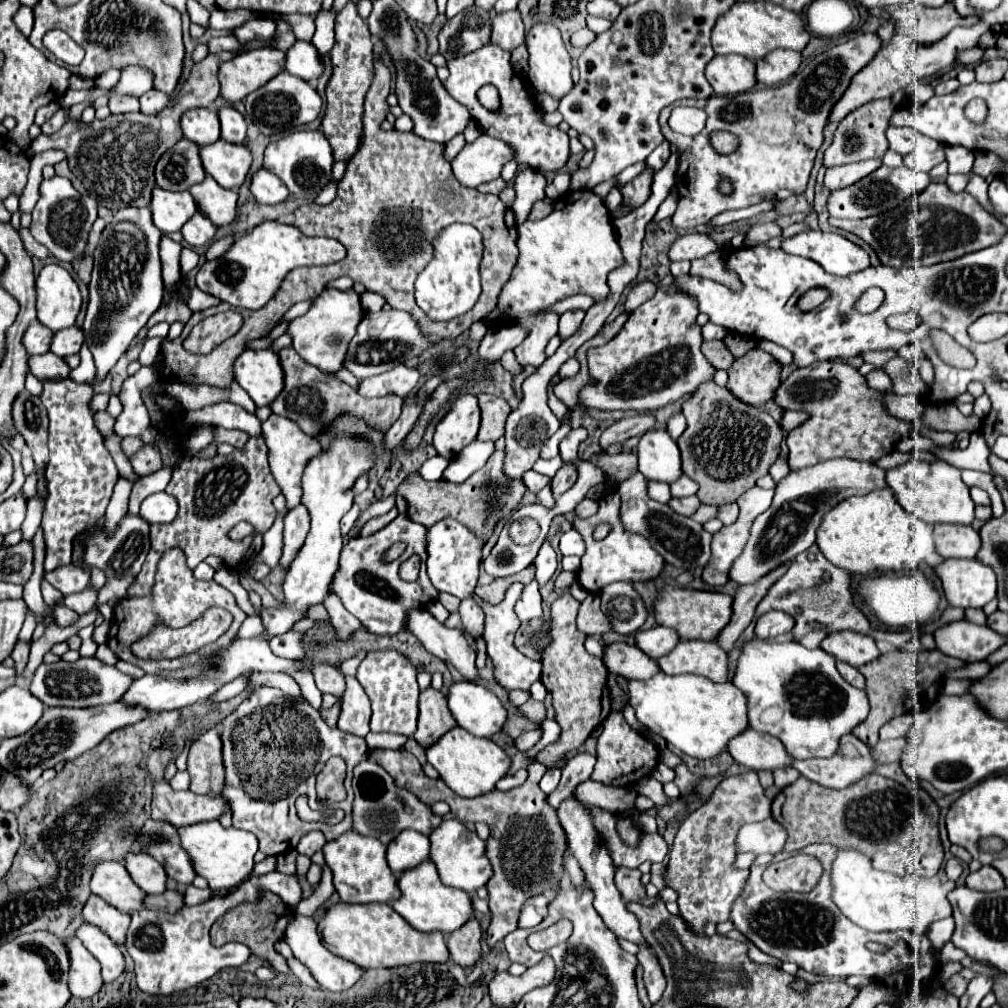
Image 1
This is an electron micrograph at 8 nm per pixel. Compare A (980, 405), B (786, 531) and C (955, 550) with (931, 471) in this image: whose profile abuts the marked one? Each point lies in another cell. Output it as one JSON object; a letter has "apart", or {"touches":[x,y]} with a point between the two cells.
{"A":"apart","B":{"touches":[885,479]},"C":{"touches":[953,522]}}

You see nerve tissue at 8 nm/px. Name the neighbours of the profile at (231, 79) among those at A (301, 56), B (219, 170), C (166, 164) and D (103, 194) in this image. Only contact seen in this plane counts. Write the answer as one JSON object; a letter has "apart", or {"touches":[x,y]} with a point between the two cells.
{"A":{"touches":[284,61]},"B":"apart","C":"apart","D":{"touches":[218,72]}}

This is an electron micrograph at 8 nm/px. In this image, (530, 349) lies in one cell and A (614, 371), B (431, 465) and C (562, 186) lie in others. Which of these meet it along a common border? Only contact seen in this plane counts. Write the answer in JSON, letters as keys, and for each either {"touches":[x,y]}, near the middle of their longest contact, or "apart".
{"A":"apart","B":"apart","C":{"touches":[562,196]}}

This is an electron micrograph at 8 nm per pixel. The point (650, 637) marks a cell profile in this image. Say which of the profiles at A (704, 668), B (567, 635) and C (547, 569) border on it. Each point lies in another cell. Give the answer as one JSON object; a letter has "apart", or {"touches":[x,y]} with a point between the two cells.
{"A":{"touches":[668,651]},"B":"apart","C":"apart"}

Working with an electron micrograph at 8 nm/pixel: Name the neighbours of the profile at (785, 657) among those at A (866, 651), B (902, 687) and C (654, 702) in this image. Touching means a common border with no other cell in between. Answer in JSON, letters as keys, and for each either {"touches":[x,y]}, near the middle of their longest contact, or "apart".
{"A":{"touches":[828,653]},"B":{"touches":[868,711]},"C":{"touches":[745,699]}}

